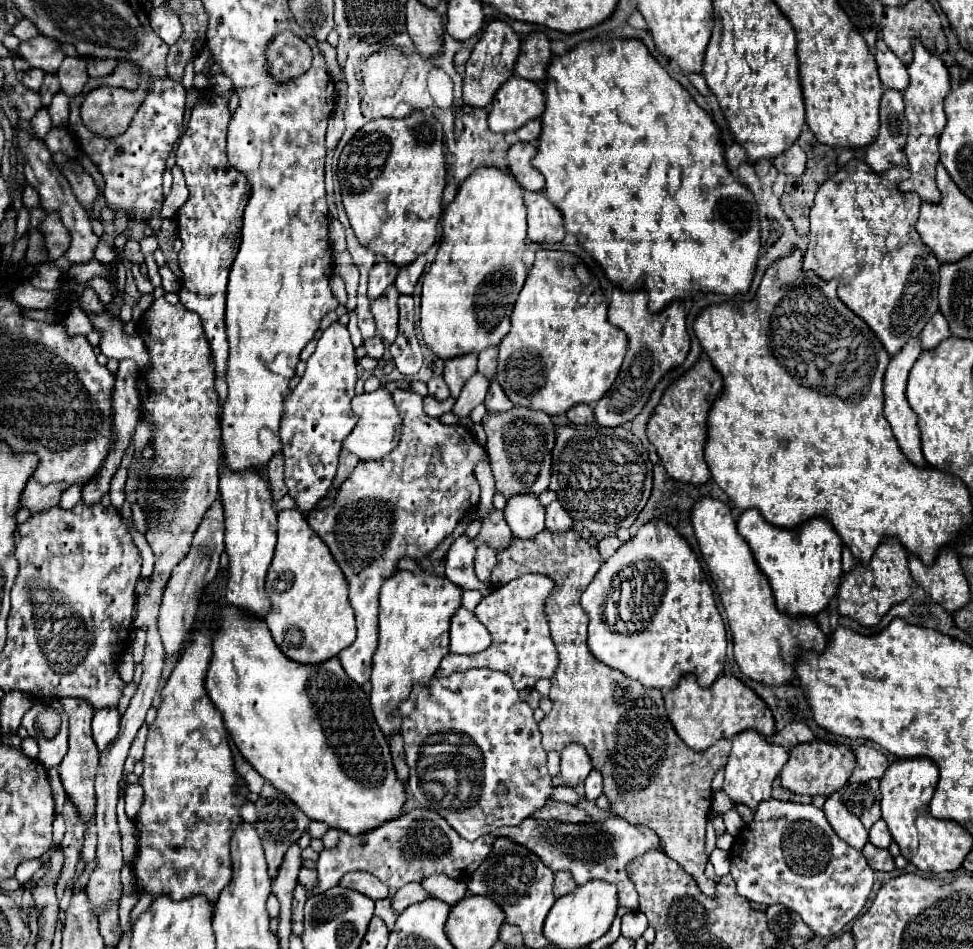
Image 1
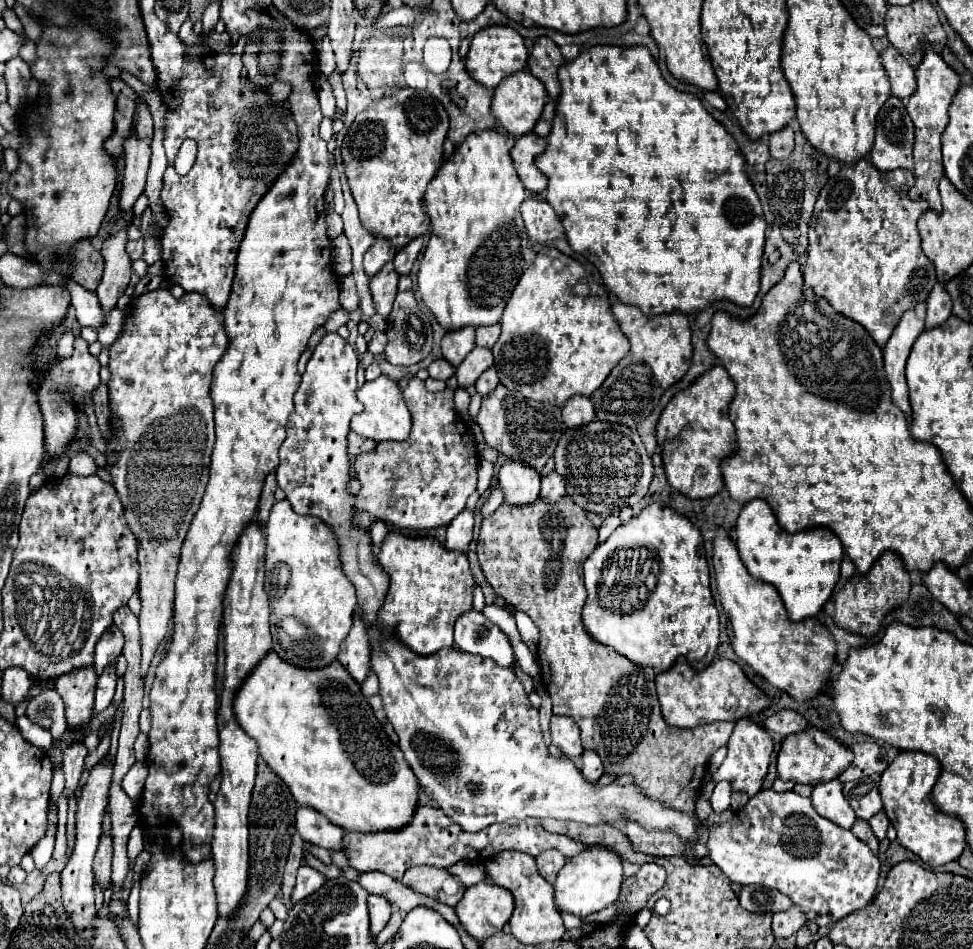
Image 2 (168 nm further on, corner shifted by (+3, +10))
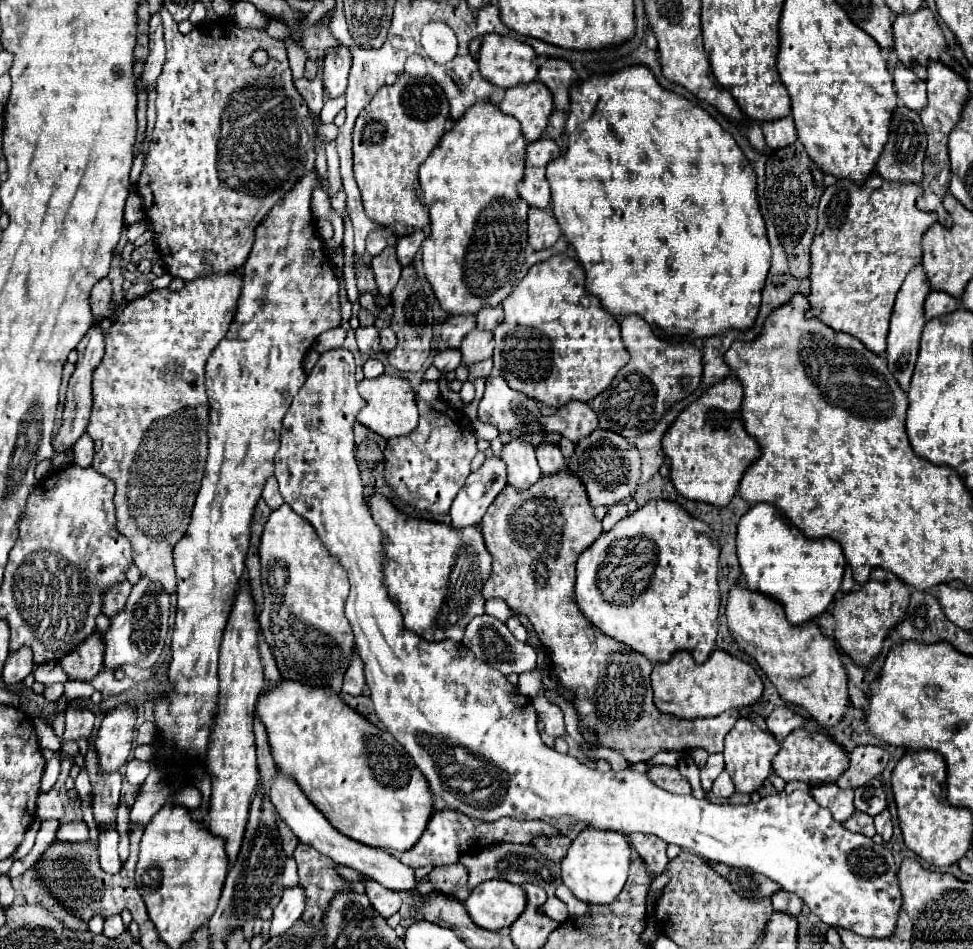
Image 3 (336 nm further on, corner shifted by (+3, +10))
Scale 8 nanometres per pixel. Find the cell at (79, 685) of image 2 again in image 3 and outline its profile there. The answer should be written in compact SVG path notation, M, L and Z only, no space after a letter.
M94 632L86 640L86 644L64 656L60 660L60 666L70 680L90 682L102 670L102 660L104 660L104 644L100 636Z

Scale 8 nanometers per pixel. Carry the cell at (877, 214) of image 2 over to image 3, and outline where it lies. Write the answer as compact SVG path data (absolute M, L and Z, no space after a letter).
M870 174L868 180L864 184L856 184L848 178L840 178L836 180L836 184L828 186L820 198L820 206L818 206L818 228L816 228L816 236L812 242L812 270L810 270L810 312L812 316L820 318L822 322L826 322L830 328L834 328L836 332L848 332L852 336L856 336L860 342L864 342L864 346L876 354L882 354L886 350L886 334L888 334L888 324L890 324L890 314L892 314L892 306L898 294L898 288L902 286L902 280L908 276L910 268L914 268L914 264L922 264L922 234L930 228L930 224L934 224L938 220L938 216L934 212L924 212L916 206L916 198L922 194L922 186L918 184L890 184L888 180L882 180L878 174Z

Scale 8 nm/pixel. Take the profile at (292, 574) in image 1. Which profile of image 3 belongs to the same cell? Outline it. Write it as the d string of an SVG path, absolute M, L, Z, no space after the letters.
M282 504L280 508L272 510L264 526L260 542L260 562L264 590L260 626L280 674L286 680L298 680L312 686L330 686L334 692L340 692L342 676L348 668L350 652L354 648L354 634L344 616L344 602L350 590L346 570L338 564L334 556L328 554L326 546L318 538L310 522L302 520L302 516L298 516L288 504Z

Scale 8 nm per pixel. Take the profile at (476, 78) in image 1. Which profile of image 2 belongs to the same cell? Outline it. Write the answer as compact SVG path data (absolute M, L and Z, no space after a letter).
M490 26L472 38L470 52L466 56L466 70L482 86L486 86L488 90L494 90L504 78L526 70L526 62L528 62L528 48L524 44L524 38L514 28Z

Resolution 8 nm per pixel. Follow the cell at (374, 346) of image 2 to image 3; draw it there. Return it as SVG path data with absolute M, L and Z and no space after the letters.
M380 328L378 342L380 342L380 346L382 346L384 352L394 350L394 346L396 346L396 334L394 334L394 330L392 328Z

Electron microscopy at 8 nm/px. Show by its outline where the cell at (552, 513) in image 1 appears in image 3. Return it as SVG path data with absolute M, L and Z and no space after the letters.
M542 442L536 450L536 456L538 456L542 476L552 476L554 472L560 472L566 464L566 458L558 450L558 446L550 444L550 442Z

